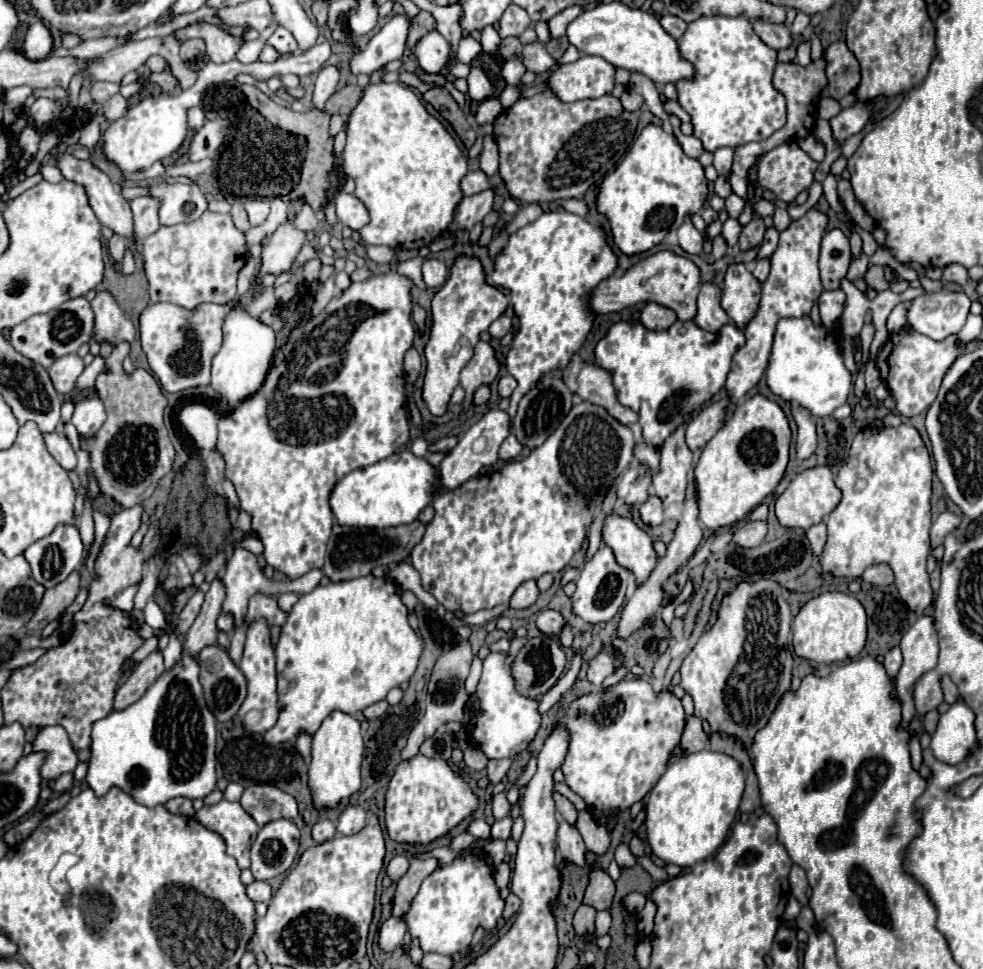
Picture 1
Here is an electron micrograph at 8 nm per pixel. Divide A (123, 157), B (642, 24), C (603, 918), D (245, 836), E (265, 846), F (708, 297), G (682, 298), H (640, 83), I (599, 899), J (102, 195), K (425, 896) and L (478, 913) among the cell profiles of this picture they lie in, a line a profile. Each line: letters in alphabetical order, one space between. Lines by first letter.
A
B
C
D
E
F
G
H
I
J
K L

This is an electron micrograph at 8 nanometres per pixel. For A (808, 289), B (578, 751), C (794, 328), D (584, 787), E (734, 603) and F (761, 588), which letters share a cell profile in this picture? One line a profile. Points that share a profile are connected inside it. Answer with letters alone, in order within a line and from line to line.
A
B D
C
E F

